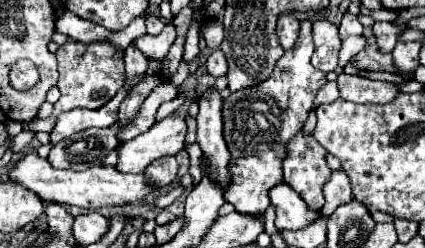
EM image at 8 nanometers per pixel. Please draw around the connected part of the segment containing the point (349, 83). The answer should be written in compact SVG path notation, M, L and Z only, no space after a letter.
M341 73L337 77L337 85L339 85L341 99L351 103L389 103L399 95L399 89L395 83L369 81L347 73Z

